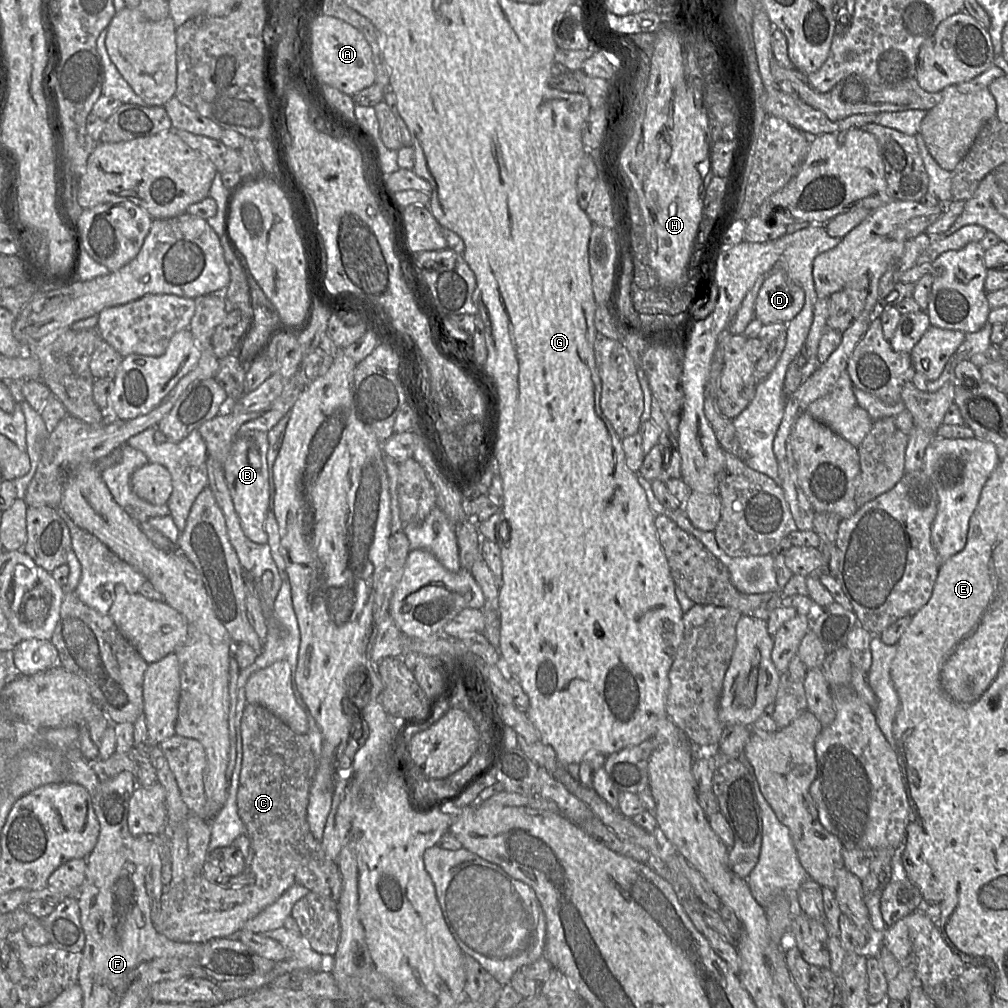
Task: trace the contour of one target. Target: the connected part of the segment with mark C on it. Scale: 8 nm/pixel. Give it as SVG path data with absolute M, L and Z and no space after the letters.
M247 704L241 718L240 737L242 761L236 803L238 815L246 826L251 840L252 858L249 866L225 885L209 882L202 869L206 862L211 838L210 821L190 814L183 824L174 828L171 850L167 843L162 848L162 882L164 884L160 906L151 902L151 918L155 930L174 942L206 943L217 938L226 938L243 929L244 924L274 903L294 883L310 892L327 896L338 902L342 890L342 876L337 863L329 859L307 821L307 805L316 776L321 753L319 728L306 734L294 732L286 723L267 708Z

